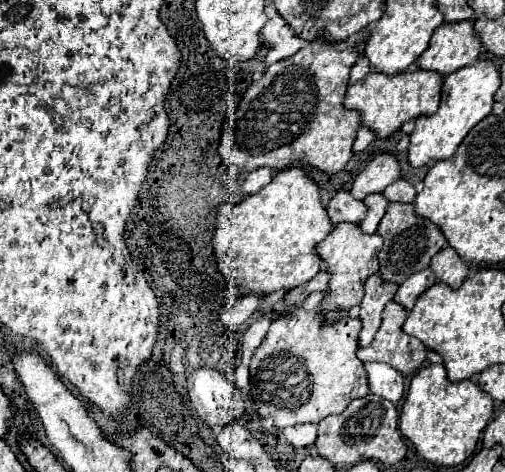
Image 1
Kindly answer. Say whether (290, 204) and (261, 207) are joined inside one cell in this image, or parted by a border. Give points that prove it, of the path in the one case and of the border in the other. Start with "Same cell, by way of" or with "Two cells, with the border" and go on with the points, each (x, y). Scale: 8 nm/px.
Same cell, by way of (278, 211)

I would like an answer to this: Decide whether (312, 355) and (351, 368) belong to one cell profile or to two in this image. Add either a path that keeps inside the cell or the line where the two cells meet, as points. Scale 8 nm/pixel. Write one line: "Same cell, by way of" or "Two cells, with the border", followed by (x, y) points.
Same cell, by way of (347, 370)

